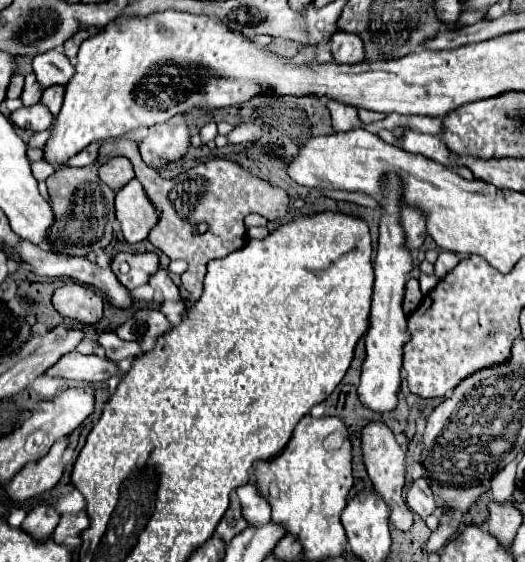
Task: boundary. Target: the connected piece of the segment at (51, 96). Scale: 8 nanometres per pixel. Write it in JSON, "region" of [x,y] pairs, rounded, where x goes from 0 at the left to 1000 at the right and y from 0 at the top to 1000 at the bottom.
{"region":[[[103,153],[103,157],[88,157],[80,164],[80,185],[99,199],[99,206],[107,206],[118,192],[118,178],[122,178],[122,157],[118,153]]]}

